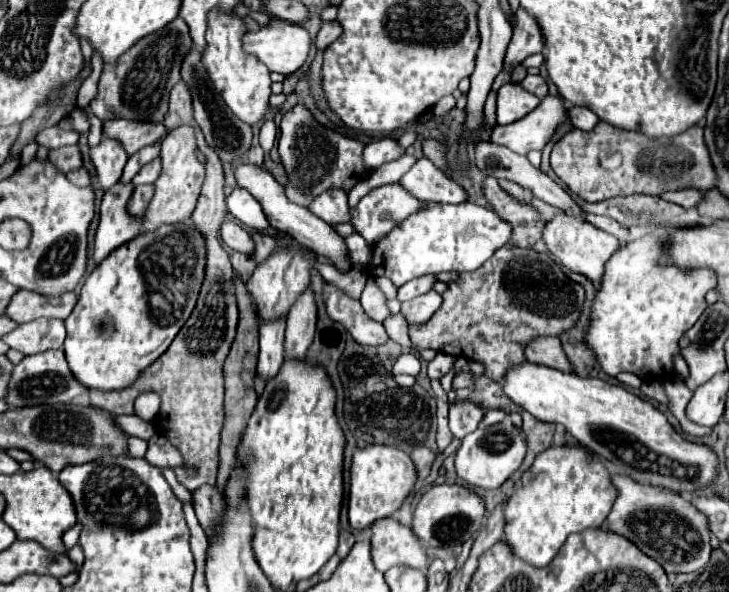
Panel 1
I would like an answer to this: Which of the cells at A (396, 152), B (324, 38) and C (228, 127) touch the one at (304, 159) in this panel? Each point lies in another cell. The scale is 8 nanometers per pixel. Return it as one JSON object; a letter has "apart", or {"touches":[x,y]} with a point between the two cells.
{"A":{"touches":[364,160]},"B":"apart","C":"apart"}

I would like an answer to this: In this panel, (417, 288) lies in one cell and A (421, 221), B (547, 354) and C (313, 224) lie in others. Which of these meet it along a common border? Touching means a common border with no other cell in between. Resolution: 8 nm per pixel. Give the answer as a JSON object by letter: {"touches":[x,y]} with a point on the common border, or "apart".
{"A":{"touches":[416,278]},"B":"apart","C":"apart"}

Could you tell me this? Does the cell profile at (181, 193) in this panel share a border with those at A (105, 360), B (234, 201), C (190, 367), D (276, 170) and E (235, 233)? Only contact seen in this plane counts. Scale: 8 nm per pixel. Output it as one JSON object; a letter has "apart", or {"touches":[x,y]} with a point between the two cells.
{"A":{"touches":[164,224]},"B":"apart","C":{"touches":[194,132]},"D":"apart","E":"apart"}

